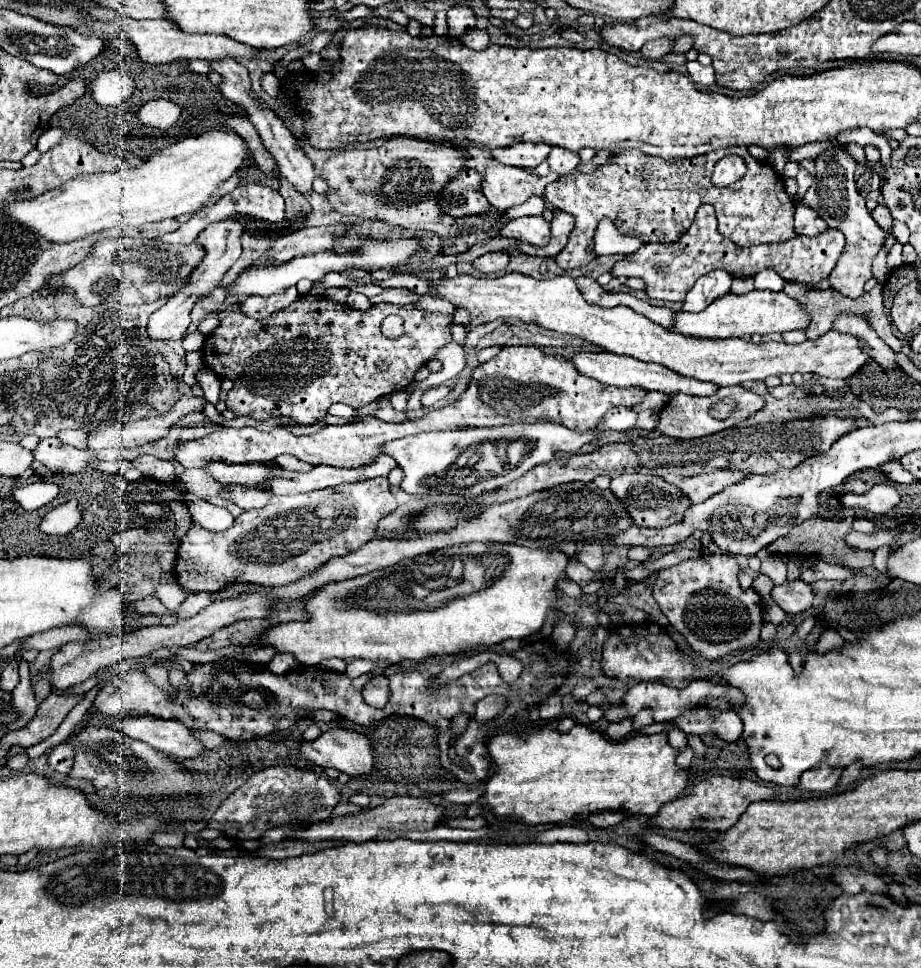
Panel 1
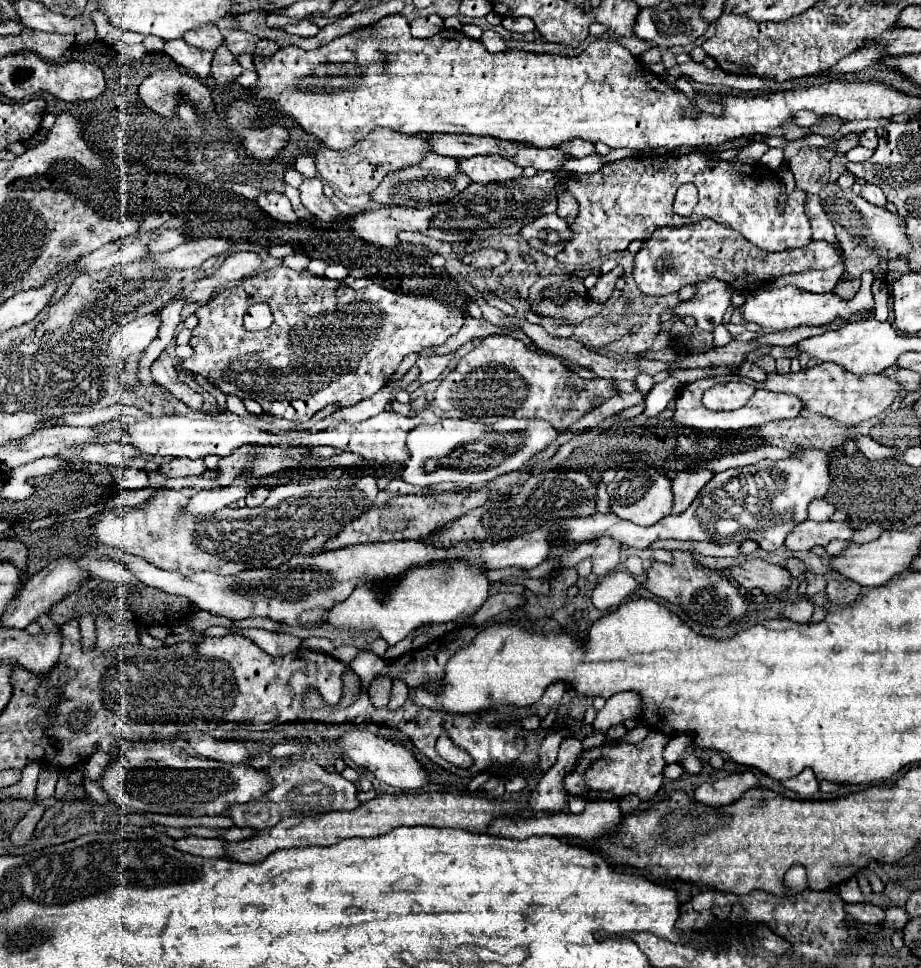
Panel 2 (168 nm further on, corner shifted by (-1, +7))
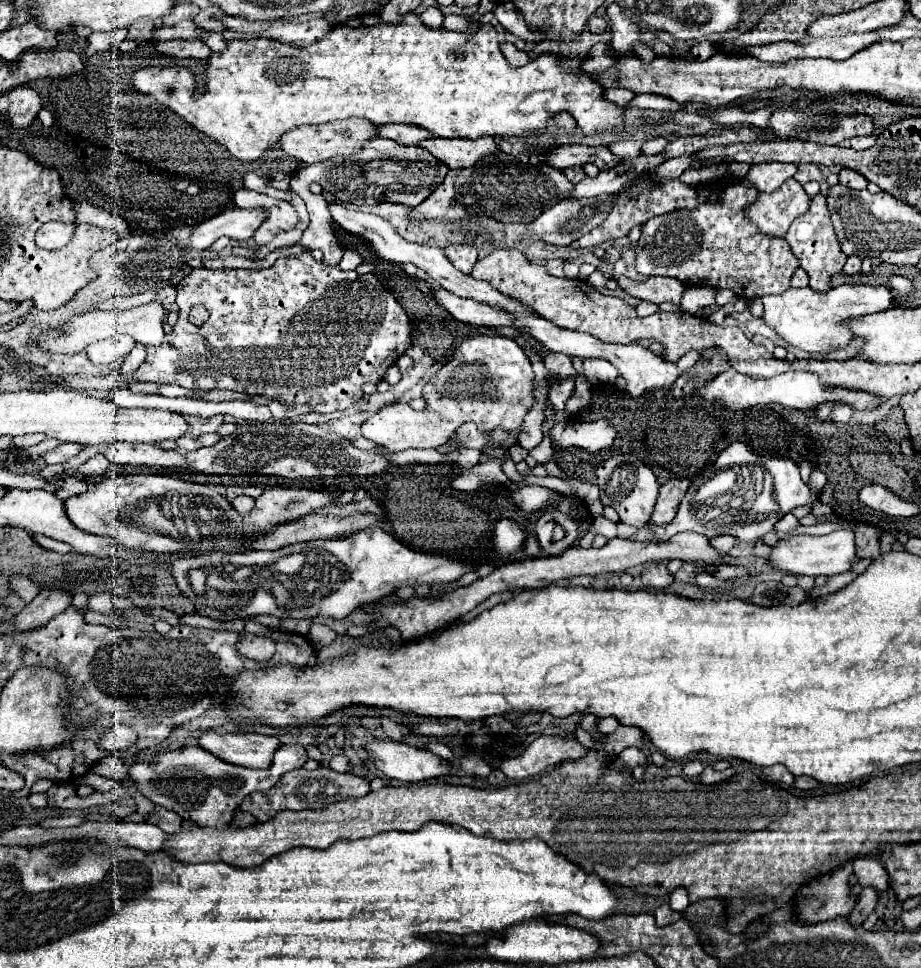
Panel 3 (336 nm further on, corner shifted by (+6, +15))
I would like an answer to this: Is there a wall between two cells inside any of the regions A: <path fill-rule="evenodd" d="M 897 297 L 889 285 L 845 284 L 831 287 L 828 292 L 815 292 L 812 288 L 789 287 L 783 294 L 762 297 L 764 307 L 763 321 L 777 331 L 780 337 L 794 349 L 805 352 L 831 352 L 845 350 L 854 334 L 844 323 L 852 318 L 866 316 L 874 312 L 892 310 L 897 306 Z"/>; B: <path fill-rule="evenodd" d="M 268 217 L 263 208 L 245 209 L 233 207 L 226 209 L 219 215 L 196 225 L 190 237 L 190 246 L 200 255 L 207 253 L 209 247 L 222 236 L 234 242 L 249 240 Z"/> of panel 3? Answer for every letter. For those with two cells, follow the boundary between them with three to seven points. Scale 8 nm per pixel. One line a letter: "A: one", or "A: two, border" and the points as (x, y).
A: one
B: one

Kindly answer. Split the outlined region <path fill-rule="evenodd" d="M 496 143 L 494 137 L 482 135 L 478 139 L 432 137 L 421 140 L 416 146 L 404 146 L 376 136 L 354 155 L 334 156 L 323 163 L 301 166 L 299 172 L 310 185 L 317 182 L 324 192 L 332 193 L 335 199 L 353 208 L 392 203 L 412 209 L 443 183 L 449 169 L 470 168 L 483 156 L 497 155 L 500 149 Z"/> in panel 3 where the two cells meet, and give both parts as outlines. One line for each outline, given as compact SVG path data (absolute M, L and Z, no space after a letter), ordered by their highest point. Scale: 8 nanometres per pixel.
M482 135L478 139L427 138L416 144L443 162L447 169L465 169L474 166L483 156L497 155L500 149L492 136Z
M371 139L363 148L350 156L334 156L323 163L300 167L301 178L311 185L313 182L330 192L334 198L353 208L373 207L374 204L401 204L411 209L419 206L443 183L447 176L447 166L436 160L431 153L419 146L404 146L394 140Z

